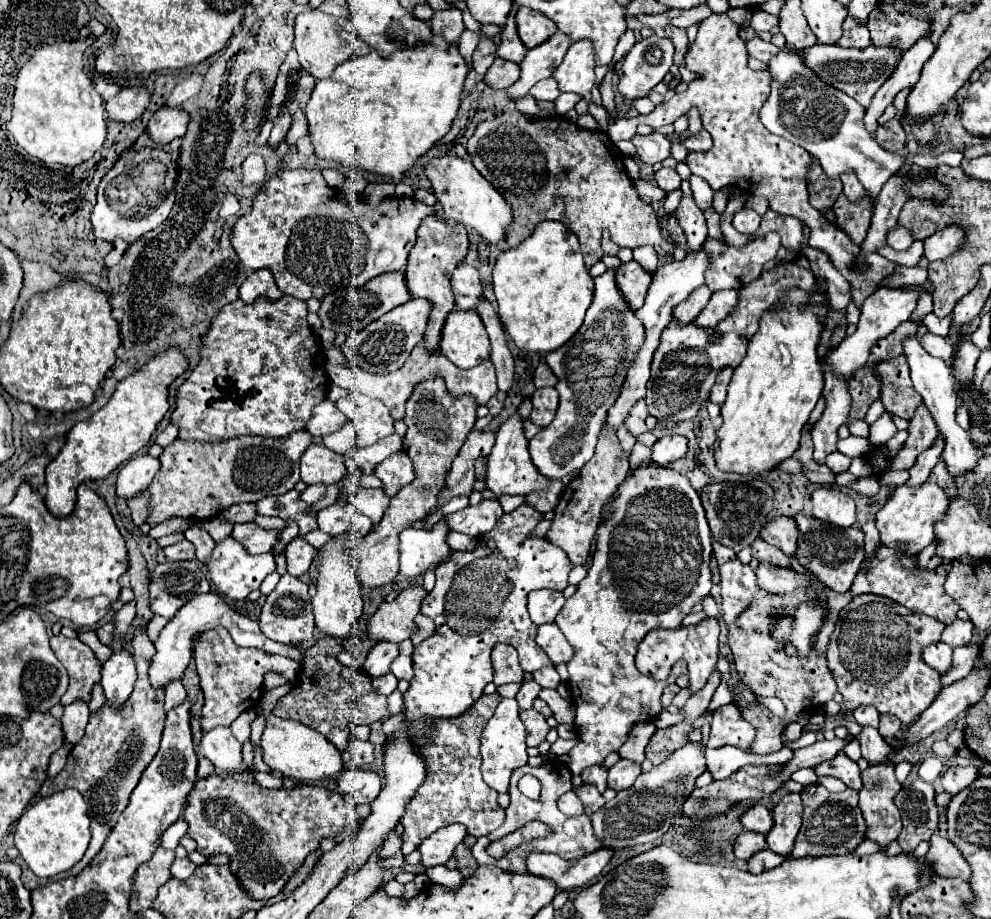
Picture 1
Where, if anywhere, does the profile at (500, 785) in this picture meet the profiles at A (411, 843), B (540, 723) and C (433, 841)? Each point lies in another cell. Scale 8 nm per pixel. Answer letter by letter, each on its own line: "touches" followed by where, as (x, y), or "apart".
A: touches (480, 754)
B: touches (524, 727)
C: apart

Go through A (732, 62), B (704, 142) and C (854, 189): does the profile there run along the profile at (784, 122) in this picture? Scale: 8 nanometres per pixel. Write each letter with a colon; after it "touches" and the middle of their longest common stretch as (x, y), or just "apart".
A: touches (769, 130)
B: apart
C: touches (857, 178)

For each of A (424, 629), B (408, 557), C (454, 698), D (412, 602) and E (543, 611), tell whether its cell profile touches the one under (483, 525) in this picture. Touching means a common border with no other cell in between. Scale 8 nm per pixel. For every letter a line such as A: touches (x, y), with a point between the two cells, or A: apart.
A: apart
B: touches (446, 524)
C: touches (493, 527)
D: apart
E: apart

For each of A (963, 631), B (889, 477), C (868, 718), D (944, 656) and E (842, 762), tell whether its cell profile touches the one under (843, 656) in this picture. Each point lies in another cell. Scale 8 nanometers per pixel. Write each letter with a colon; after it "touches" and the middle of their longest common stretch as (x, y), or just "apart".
A: touches (941, 633)
B: apart
C: touches (866, 705)
D: touches (925, 662)
E: apart

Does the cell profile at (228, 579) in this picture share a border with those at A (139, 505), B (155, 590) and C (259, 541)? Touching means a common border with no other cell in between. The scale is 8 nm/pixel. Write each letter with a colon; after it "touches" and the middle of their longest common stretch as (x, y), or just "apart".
A: apart
B: touches (206, 575)
C: touches (246, 548)

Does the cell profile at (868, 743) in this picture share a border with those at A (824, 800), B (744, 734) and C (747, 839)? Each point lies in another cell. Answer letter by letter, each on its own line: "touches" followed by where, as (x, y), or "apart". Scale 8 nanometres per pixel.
A: apart
B: apart
C: apart

